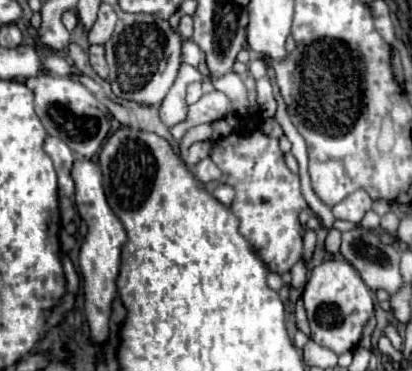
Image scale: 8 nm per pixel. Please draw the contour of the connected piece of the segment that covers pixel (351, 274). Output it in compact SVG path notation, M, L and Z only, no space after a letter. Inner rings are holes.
M330 259L314 267L302 297L304 297L306 315L312 329L312 339L318 345L334 351L336 355L354 351L358 347L364 323L374 313L374 301L360 273L356 273L356 269L348 265L348 261Z

